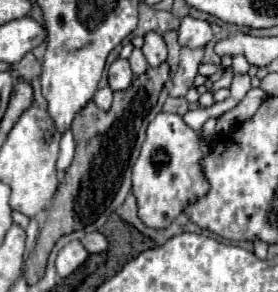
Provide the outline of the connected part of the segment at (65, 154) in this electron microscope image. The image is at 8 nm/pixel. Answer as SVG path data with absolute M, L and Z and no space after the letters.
M68 128L64 134L62 134L62 140L60 140L60 158L58 158L58 172L62 174L70 162L72 162L72 156L74 156L74 136L70 132L72 128Z

